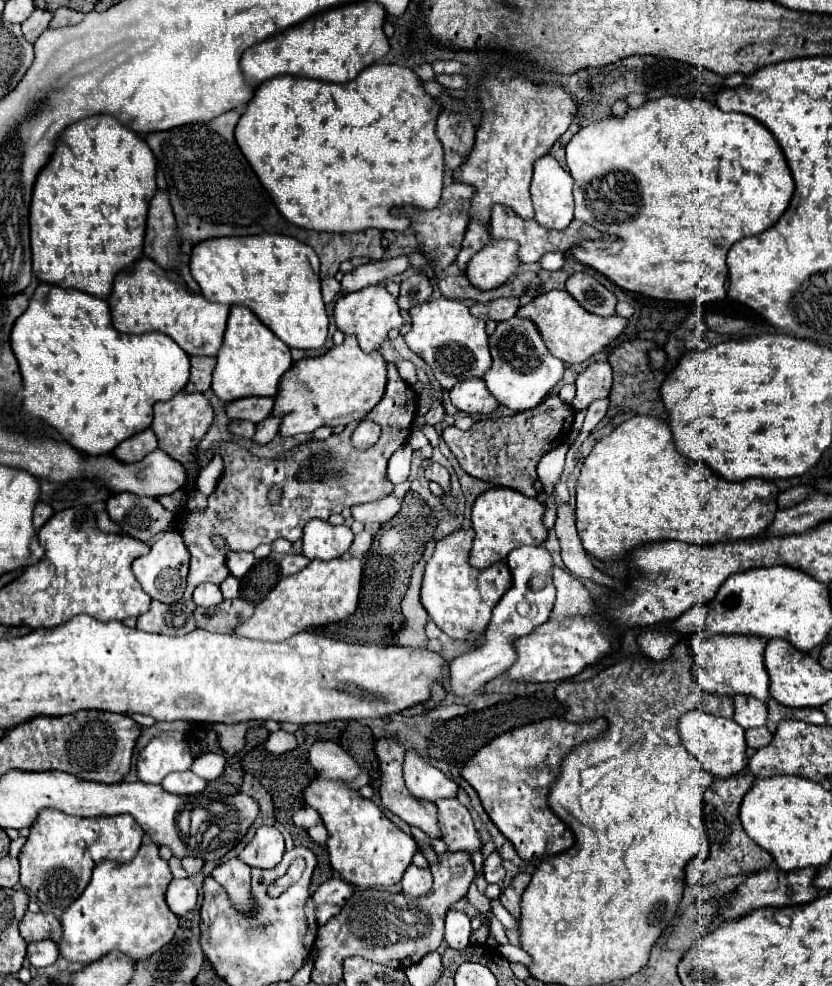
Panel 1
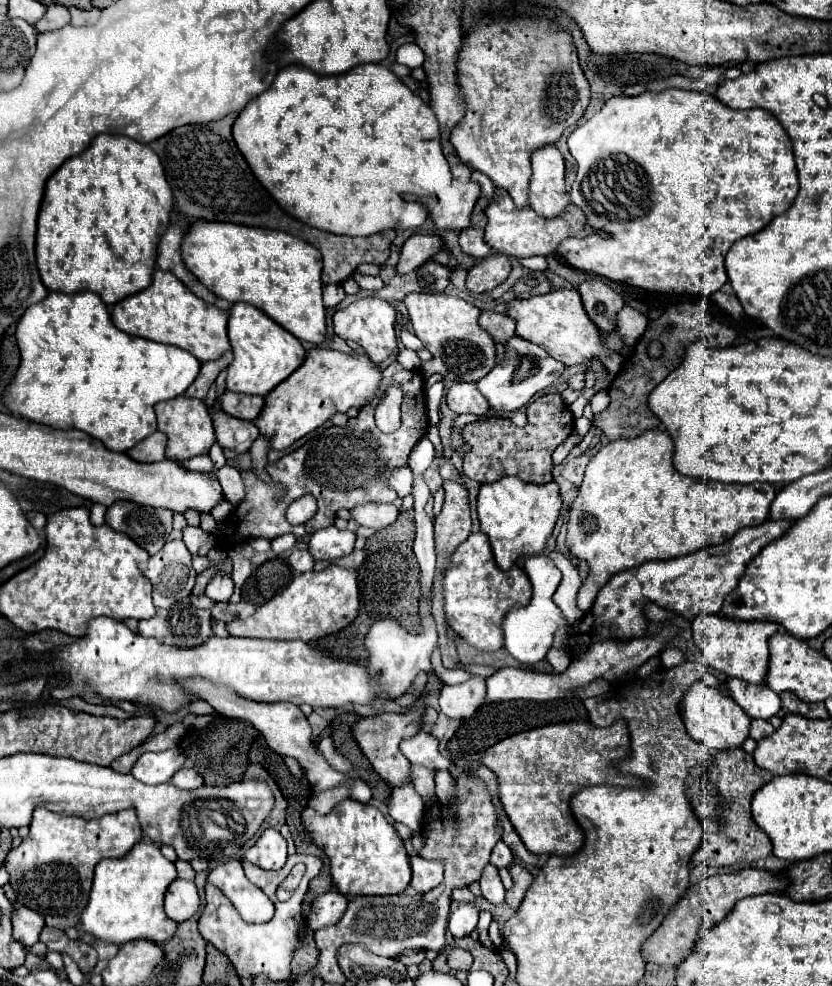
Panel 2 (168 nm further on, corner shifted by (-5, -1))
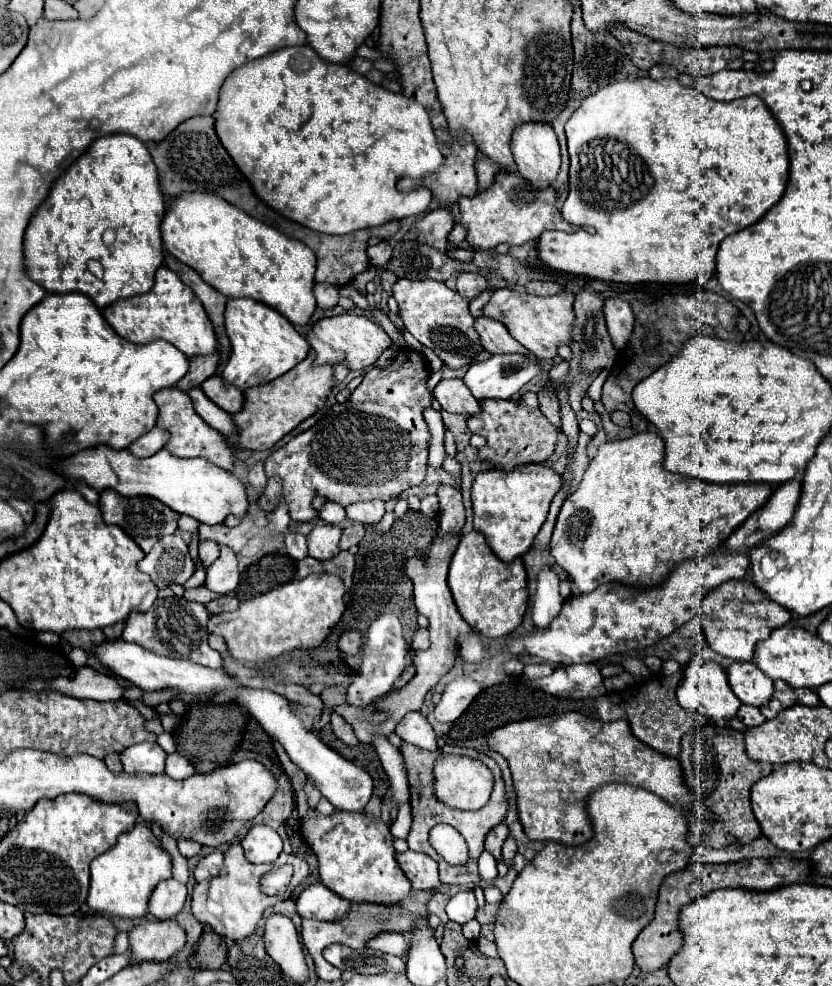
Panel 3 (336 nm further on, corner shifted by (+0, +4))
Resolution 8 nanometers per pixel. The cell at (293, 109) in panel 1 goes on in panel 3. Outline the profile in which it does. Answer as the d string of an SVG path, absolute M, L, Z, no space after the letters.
M308 45L302 47L284 47L280 51L274 51L268 57L250 61L246 65L242 65L240 69L236 69L226 81L224 81L224 89L220 91L220 105L214 113L216 117L216 133L220 133L220 141L224 141L228 153L232 153L232 159L236 161L236 165L242 169L242 173L248 177L248 181L252 183L256 195L266 201L272 209L280 211L282 215L286 215L292 221L298 221L314 231L320 233L330 233L330 235L346 235L358 229L366 229L366 227L378 227L384 225L388 221L396 221L396 219L404 219L404 217L412 217L412 215L420 215L428 209L430 205L430 191L420 187L414 189L410 193L400 193L396 188L396 183L400 177L412 177L412 179L424 179L430 173L436 173L442 165L442 153L438 149L432 125L430 125L430 117L426 113L426 109L422 105L418 105L416 101L408 99L402 93L392 93L372 81L368 81L364 75L352 71L350 67L344 65L334 65L334 63L326 63L322 61L316 51Z

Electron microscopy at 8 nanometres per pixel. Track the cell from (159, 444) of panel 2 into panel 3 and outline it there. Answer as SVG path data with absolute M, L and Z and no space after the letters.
M154 427L152 431L138 437L132 445L128 445L128 451L136 457L148 457L158 453L166 445L166 441L168 441L168 433L160 427Z

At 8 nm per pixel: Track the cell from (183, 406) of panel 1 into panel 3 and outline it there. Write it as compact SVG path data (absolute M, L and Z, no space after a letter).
M168 387L168 389L154 393L154 401L158 405L158 423L156 425L170 433L166 449L174 457L202 457L222 469L232 469L232 463L234 463L232 449L226 447L224 439L194 411L192 399L188 397L188 393L180 391L176 387Z

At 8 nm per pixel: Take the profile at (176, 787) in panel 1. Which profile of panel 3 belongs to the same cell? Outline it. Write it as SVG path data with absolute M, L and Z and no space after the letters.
M172 753L166 757L166 775L172 779L186 779L192 777L196 771L192 767L192 763L184 757L180 757L178 753Z

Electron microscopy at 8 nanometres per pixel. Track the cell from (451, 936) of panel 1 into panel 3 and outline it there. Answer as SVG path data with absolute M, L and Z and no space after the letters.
M458 891L446 905L448 919L454 921L454 923L460 923L460 925L474 919L476 909L478 909L478 905L476 905L472 891Z

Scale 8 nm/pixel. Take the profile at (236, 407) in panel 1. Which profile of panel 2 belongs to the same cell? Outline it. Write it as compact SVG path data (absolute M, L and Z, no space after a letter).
M225 390L217 400L219 400L223 412L227 412L229 416L241 418L241 420L255 420L265 404L265 400L261 396L237 394L237 392L229 392L229 390Z

